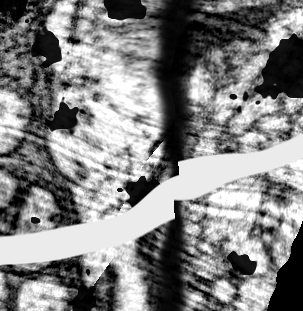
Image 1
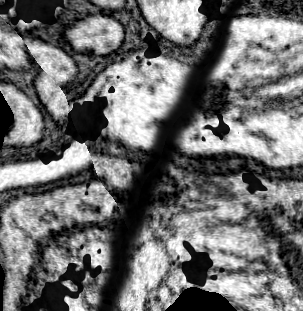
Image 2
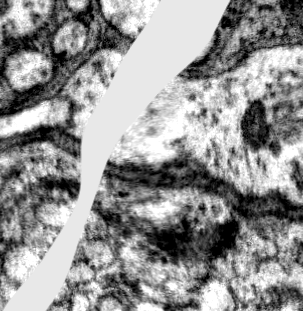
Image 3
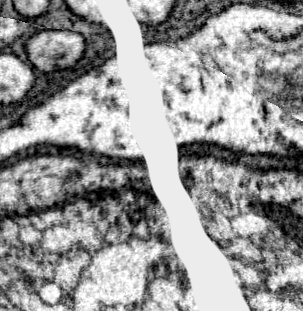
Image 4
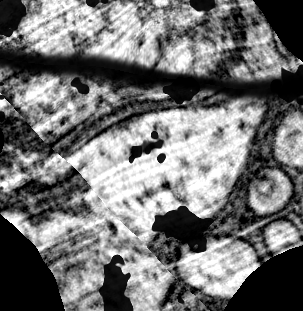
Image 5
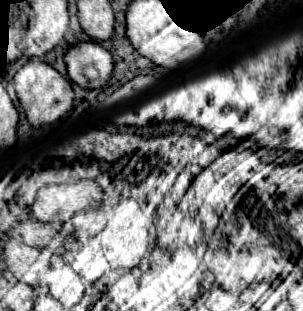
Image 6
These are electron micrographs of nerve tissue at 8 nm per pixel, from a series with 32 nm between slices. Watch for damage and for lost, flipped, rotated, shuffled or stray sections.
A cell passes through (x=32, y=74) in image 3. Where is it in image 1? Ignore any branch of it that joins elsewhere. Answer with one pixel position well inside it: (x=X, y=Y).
(x=40, y=300)

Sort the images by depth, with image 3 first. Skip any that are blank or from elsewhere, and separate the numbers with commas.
3, 2, 6, 5, 4, 1

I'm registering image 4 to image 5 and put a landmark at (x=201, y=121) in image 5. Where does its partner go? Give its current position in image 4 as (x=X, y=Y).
(x=94, y=138)

